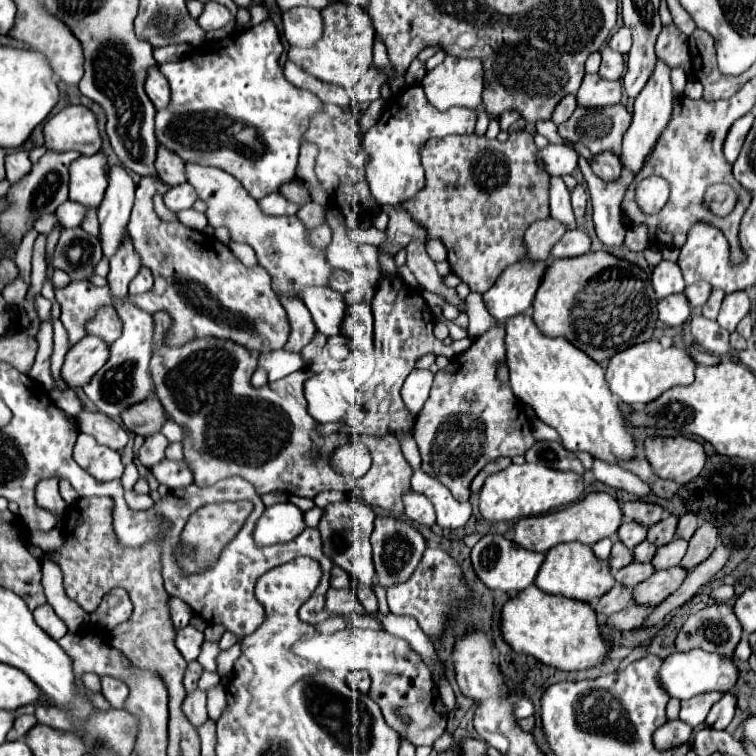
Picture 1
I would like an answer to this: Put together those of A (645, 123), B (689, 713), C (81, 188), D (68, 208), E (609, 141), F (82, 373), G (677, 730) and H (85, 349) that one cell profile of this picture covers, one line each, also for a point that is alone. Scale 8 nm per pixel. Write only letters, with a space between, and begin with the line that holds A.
A
B
C
D
E
F H
G

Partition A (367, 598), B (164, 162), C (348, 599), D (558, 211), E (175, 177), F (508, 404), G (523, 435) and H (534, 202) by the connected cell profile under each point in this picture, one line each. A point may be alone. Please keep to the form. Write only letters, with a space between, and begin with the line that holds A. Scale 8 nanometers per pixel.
A
B E
C
D
F G
H

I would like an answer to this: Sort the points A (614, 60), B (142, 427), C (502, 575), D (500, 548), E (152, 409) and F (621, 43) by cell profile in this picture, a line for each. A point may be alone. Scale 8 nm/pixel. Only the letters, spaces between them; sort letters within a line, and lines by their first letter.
A
B E
C D
F

